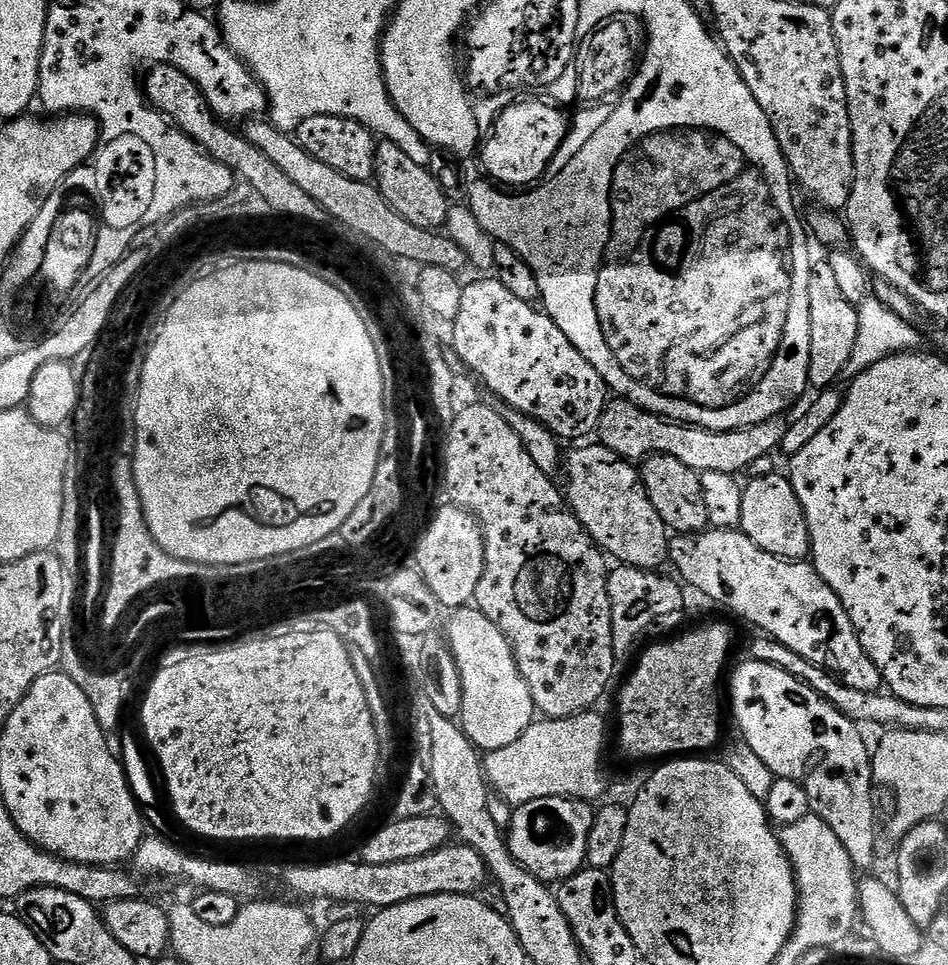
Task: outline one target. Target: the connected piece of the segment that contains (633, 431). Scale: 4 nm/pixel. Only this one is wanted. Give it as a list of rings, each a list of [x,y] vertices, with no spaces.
[[[612,398],[600,419],[598,440],[605,448],[629,462],[643,462],[649,456],[673,456],[698,473],[722,470],[722,474],[736,476],[744,474],[747,467],[763,455],[775,453],[788,426],[787,419],[777,418],[733,432],[711,432],[688,422],[665,420],[663,416],[647,412],[645,408],[640,408],[629,400]]]

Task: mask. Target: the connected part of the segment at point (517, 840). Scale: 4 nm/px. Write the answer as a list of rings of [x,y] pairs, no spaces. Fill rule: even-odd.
[[[567,796],[554,798],[538,798],[534,802],[519,805],[513,814],[513,822],[506,829],[508,848],[513,857],[530,874],[545,882],[563,882],[569,880],[575,872],[579,872],[586,864],[586,842],[592,829],[594,808],[589,801],[574,800]]]

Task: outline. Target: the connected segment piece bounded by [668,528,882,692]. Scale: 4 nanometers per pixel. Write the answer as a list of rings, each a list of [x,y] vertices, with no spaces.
[[[731,528],[673,535],[668,554],[670,564],[680,571],[679,579],[689,589],[697,588],[714,603],[761,628],[759,631],[765,637],[777,640],[795,654],[816,663],[848,687],[870,692],[881,687],[880,674],[864,653],[838,594],[830,590],[811,563],[766,554],[762,546],[750,542],[746,533]]]

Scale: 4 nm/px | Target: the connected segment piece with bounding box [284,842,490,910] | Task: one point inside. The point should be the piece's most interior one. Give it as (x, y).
(457, 869)

